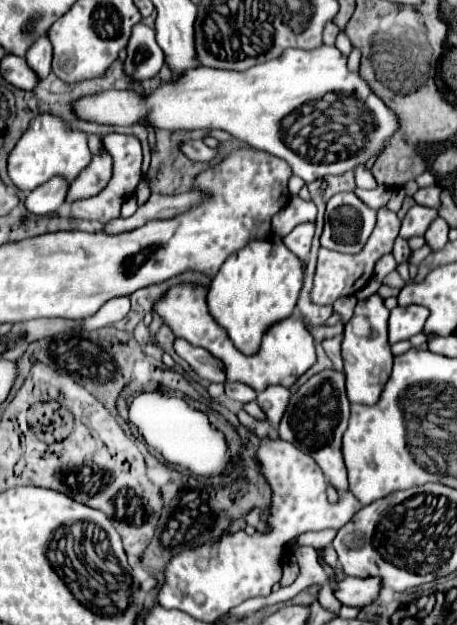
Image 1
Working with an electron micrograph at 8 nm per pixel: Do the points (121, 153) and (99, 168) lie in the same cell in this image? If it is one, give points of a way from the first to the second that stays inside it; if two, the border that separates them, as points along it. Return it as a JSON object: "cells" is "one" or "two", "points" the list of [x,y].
{"cells":"two","points":[[67,207],[78,200],[97,196],[108,185],[112,173],[112,163],[110,153],[103,149]]}

